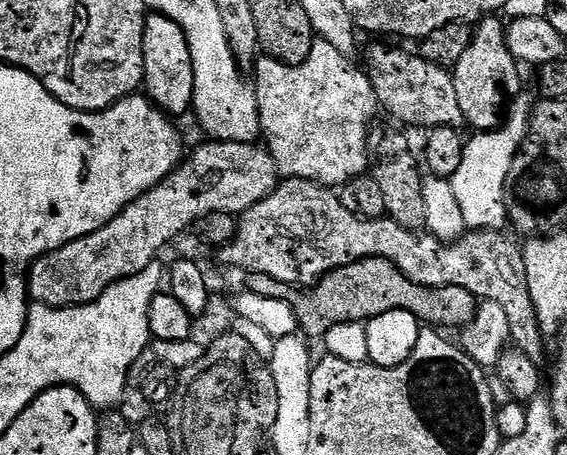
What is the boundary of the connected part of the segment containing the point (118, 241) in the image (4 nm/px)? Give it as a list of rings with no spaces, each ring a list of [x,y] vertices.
[[[210,140],[205,142],[194,153],[187,155],[173,168],[155,188],[148,190],[136,202],[132,202],[116,218],[112,218],[100,230],[84,238],[76,238],[56,251],[44,254],[30,266],[28,273],[28,296],[33,303],[52,306],[53,308],[75,308],[81,304],[91,304],[108,290],[117,280],[140,274],[144,266],[155,263],[157,254],[163,245],[181,232],[193,229],[199,220],[212,214],[232,214],[239,217],[242,213],[256,206],[274,187],[280,183],[280,173],[272,154],[261,143],[241,144]]]

